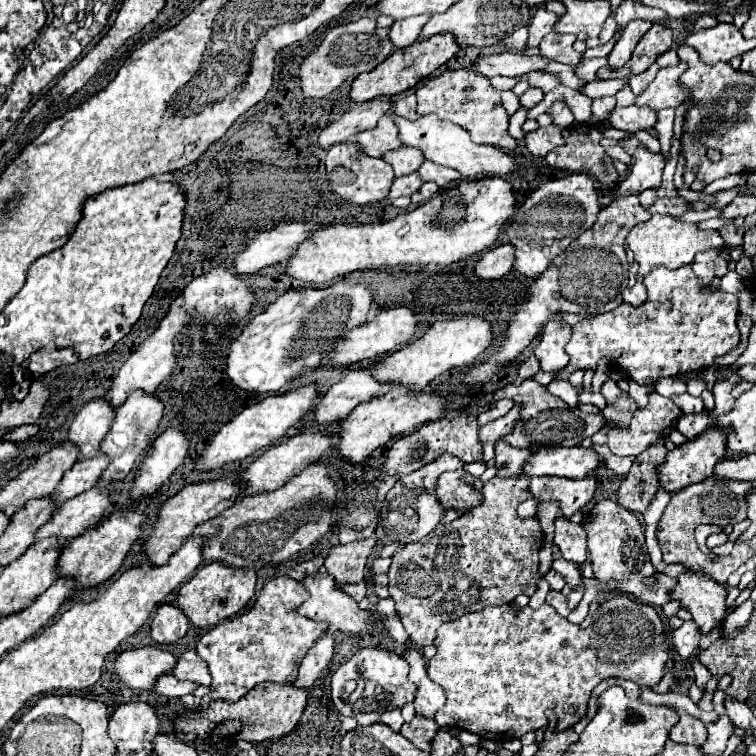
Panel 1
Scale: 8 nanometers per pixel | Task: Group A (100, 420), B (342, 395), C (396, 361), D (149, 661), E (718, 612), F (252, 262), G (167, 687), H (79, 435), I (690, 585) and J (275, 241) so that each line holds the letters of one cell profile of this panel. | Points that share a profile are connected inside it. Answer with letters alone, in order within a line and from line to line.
A H
B
C
D
E I
F J
G

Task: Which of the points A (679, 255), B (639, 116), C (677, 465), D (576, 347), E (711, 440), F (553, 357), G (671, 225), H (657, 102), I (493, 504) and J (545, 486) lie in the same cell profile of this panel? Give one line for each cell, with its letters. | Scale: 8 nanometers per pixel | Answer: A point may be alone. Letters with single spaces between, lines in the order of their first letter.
A G
B
C E
D
F
H
I
J

